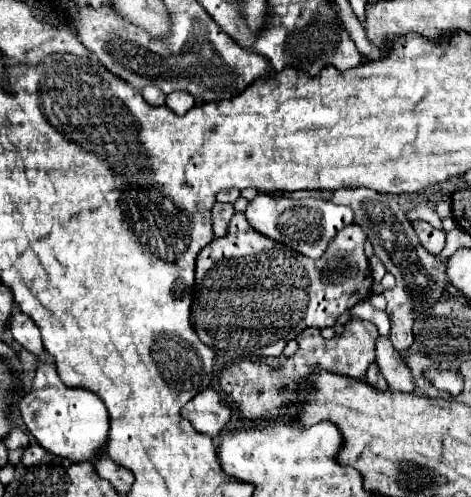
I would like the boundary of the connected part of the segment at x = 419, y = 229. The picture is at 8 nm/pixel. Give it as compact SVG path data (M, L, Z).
M414 221L414 229L418 233L418 239L420 239L420 245L424 249L428 249L430 253L438 253L444 243L446 243L446 233L444 231L438 231L434 229L430 223L426 221Z

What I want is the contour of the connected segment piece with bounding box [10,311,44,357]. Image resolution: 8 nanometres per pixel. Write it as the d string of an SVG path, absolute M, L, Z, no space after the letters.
M16 311L12 315L10 321L10 333L14 337L14 341L18 341L24 349L28 349L32 355L42 355L44 353L44 345L38 333L38 327L34 325L34 321L30 321L30 317L26 317L24 313Z

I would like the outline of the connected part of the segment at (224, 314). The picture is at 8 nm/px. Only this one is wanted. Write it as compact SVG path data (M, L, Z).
M236 212L230 221L228 235L222 239L214 239L198 255L192 305L194 333L198 333L198 337L202 337L202 343L208 343L214 353L234 353L234 359L280 357L286 343L290 339L296 339L302 329L334 327L336 319L344 311L370 297L372 271L364 255L364 241L364 231L358 225L346 225L346 229L340 229L334 241L330 241L324 257L320 257L318 261L310 261L308 257L302 257L302 253L294 253L288 245L270 241L270 237L264 237L250 227L244 212Z

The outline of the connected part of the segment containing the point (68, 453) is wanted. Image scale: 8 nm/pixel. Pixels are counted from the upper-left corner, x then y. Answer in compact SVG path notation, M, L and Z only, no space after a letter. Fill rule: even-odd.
M38 359L32 391L22 397L18 409L22 413L28 431L46 451L70 459L74 463L94 461L94 457L104 453L106 435L110 431L108 411L104 403L100 401L98 395L86 389L70 389L62 385L56 369L44 359Z

